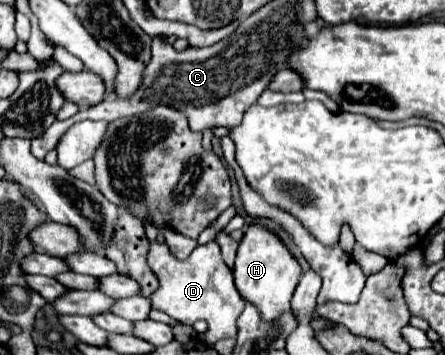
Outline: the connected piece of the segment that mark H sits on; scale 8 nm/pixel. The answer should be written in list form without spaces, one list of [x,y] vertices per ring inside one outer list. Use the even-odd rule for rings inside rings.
[[[248,226],[244,238],[238,246],[236,266],[234,266],[234,284],[240,296],[258,308],[258,314],[264,322],[274,322],[290,310],[290,300],[300,278],[300,264],[288,252],[288,248],[266,228]]]

